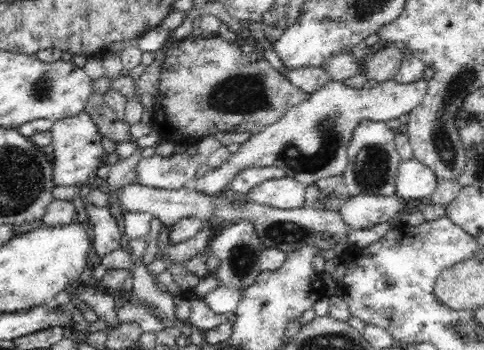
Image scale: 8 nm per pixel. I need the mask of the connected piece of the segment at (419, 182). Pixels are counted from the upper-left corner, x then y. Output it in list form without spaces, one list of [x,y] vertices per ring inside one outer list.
[[[414,157],[401,161],[395,179],[395,195],[408,206],[417,202],[427,202],[437,186],[434,172]]]

